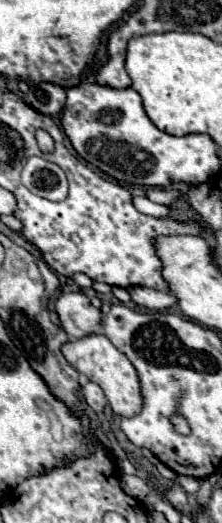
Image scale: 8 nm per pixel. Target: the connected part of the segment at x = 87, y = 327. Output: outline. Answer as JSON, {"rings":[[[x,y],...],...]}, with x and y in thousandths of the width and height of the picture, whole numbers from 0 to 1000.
{"rings":[[[275,562],[248,577],[248,597],[266,604],[275,627],[329,646],[374,646],[446,631],[455,597],[410,585],[383,562]]]}

